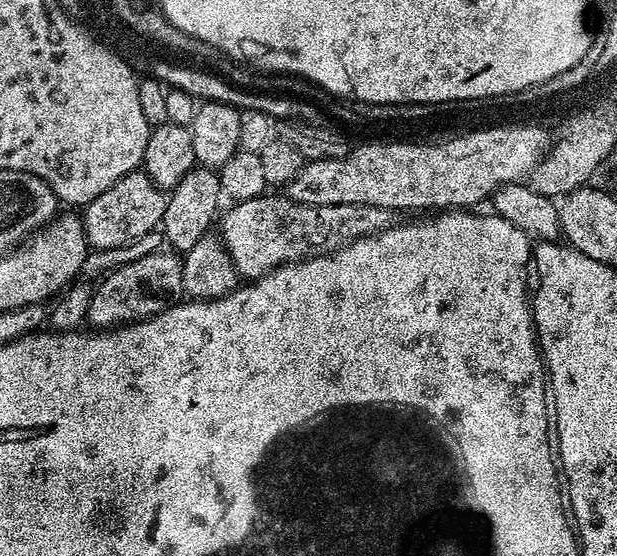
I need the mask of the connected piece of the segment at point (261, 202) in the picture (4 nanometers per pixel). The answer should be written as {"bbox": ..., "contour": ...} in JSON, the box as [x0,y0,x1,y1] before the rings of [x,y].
{"bbox":[219,194,395,282],"contour":[[[285,194],[238,200],[232,207],[226,216],[224,213],[220,217],[219,235],[237,268],[238,277],[249,282],[282,268],[284,264],[295,264],[312,256],[328,256],[360,236],[373,236],[383,231],[395,220],[395,212],[391,208],[362,204],[300,204]]]}

